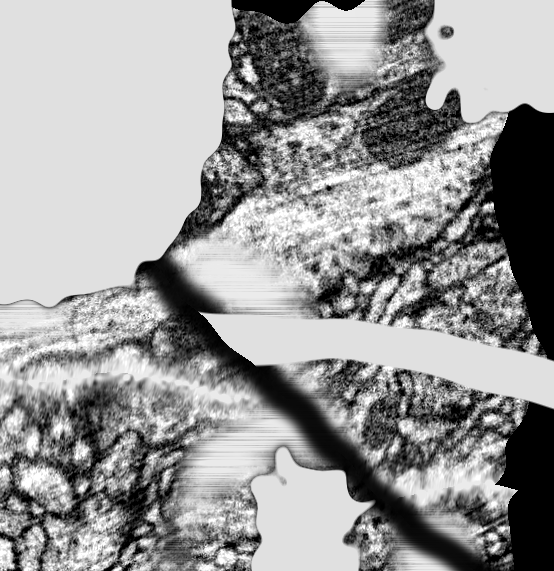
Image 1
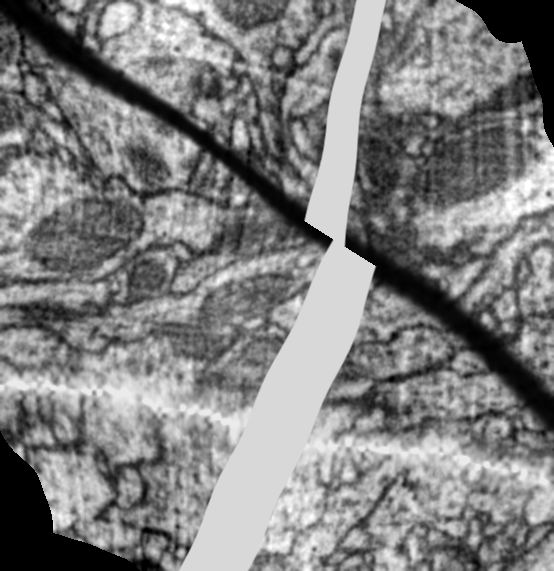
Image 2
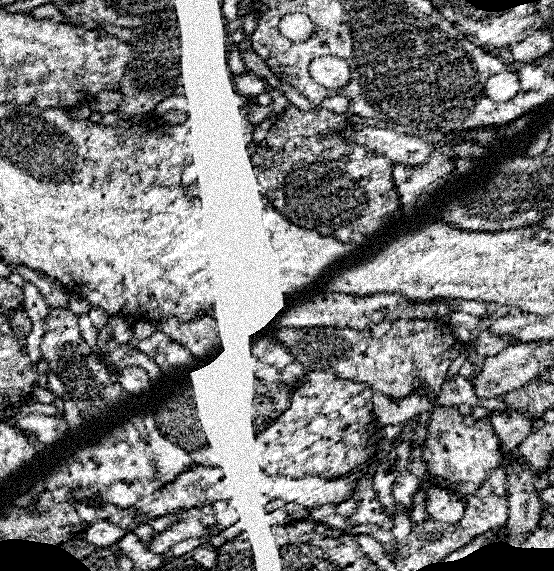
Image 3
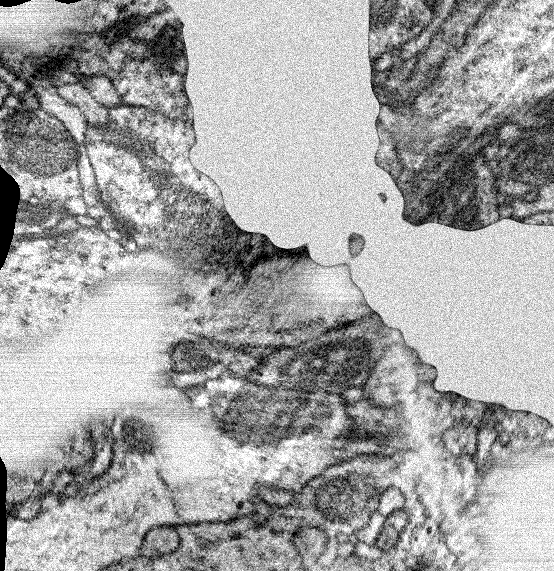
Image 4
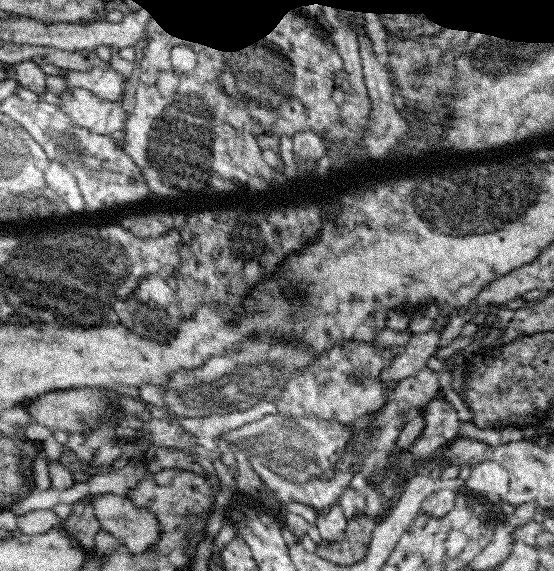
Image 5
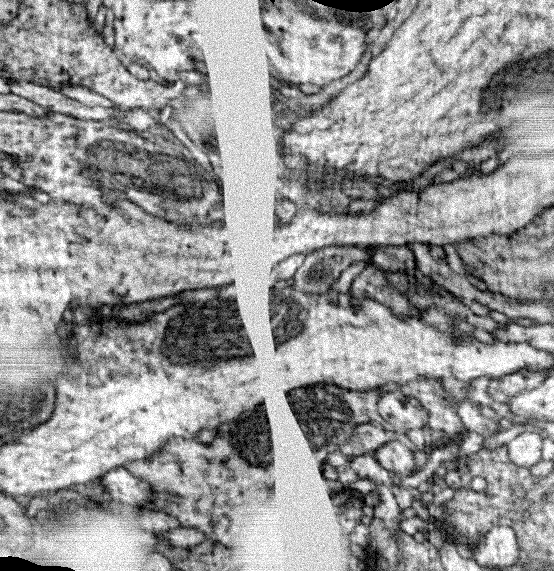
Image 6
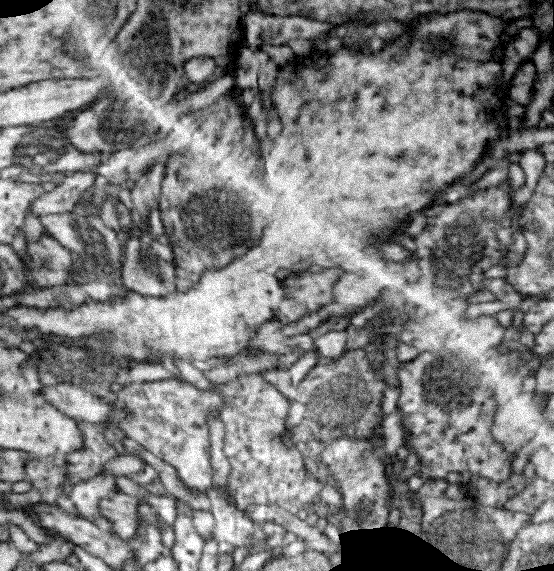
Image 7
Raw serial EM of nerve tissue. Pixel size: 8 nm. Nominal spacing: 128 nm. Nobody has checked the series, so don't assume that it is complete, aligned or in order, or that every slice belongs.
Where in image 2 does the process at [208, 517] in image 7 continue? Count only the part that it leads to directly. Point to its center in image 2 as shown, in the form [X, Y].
[168, 563]

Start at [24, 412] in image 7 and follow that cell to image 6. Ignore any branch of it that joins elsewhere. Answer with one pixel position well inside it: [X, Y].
[123, 487]

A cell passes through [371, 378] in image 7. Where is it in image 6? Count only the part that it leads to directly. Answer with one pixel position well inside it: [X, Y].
[397, 459]

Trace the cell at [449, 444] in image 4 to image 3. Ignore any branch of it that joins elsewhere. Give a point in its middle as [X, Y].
[136, 381]

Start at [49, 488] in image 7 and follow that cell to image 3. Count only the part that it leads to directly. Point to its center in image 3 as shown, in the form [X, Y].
[532, 401]

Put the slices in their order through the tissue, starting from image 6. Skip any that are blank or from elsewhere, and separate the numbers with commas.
6, 4, 2, 5, 1, 3, 7

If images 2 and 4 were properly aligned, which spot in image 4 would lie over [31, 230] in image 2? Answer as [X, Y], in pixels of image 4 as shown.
[75, 283]

